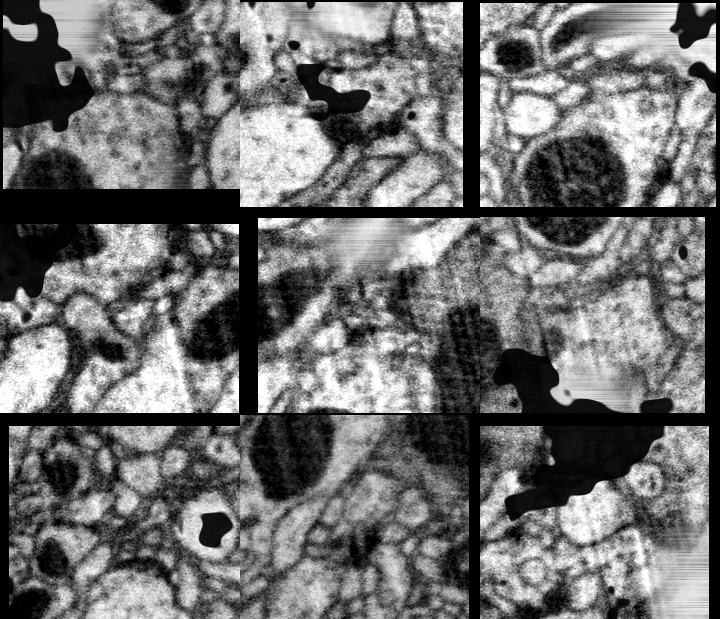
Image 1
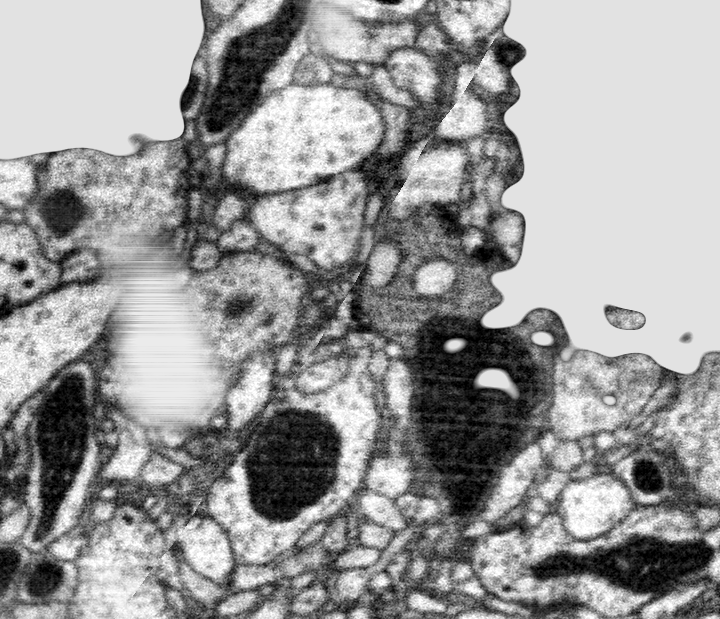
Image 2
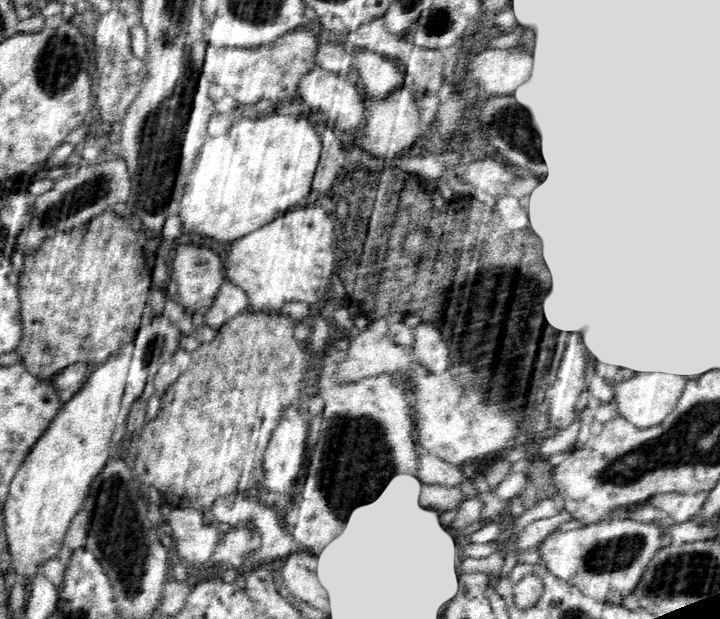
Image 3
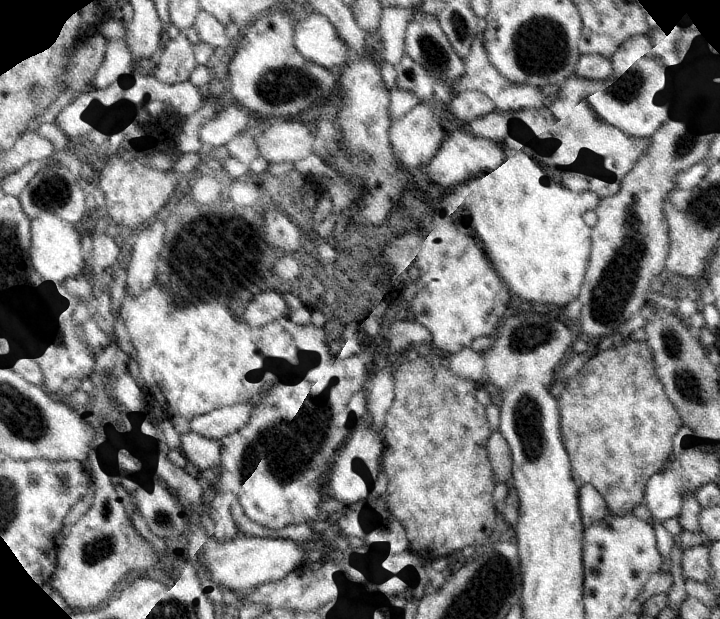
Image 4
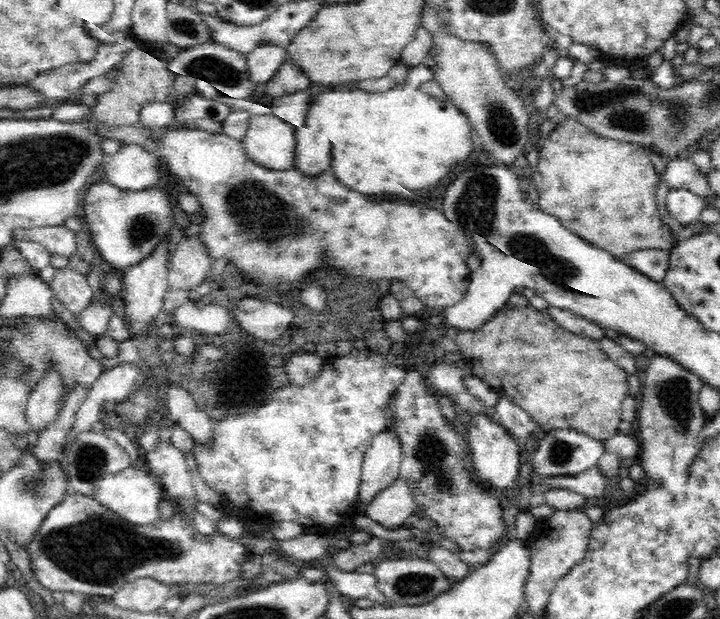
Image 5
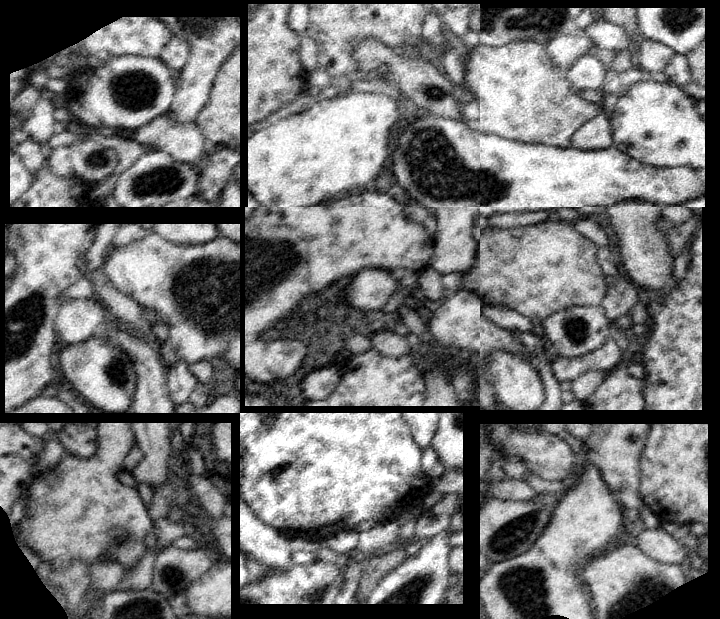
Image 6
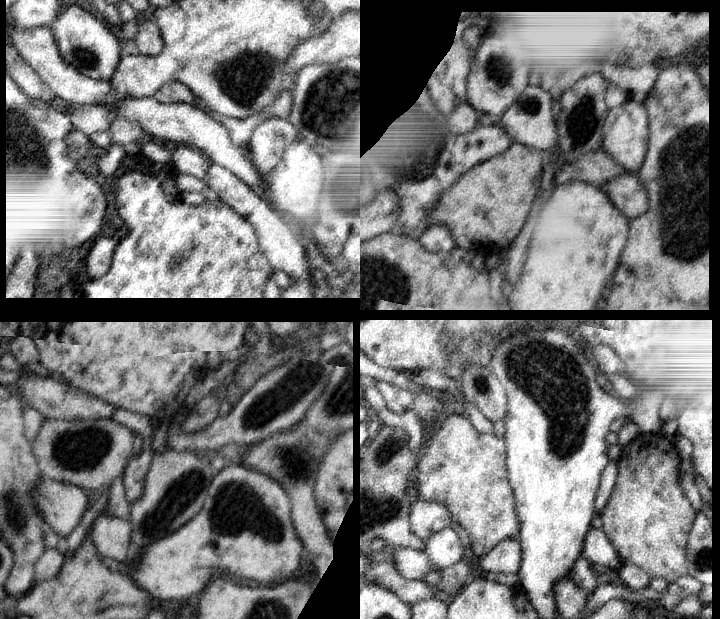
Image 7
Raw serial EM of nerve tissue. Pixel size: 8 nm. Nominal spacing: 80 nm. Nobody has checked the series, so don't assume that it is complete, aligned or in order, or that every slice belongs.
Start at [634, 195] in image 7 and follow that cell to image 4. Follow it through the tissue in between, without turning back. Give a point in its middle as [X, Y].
[461, 157]

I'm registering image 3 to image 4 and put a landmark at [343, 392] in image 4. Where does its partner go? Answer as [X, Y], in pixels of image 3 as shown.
[336, 407]

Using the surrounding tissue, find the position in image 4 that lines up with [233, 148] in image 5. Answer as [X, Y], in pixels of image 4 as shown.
[390, 107]

